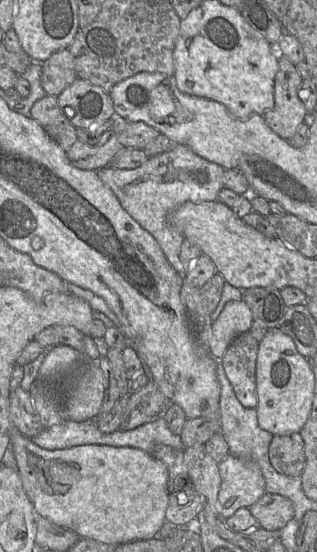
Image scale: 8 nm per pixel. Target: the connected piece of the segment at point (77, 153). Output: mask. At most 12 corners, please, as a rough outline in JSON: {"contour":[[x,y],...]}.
{"contour":[[114,129],[94,143],[77,140],[66,151],[83,170],[110,164],[123,146]]}

